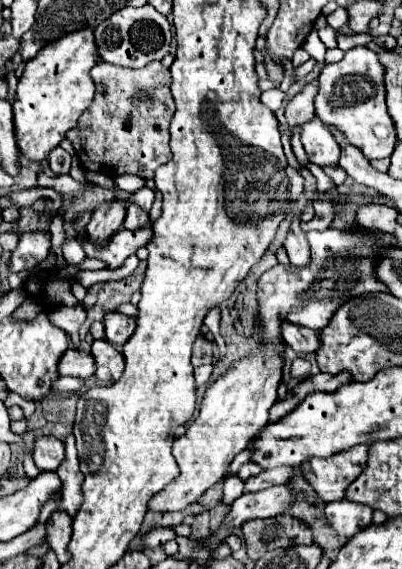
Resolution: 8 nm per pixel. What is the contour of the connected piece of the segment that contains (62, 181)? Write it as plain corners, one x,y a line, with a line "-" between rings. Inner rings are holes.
42,173
38,177
37,185
40,187
53,188
59,193
69,194
76,191
84,191
85,187
74,180
70,174
64,174
56,178
48,177

